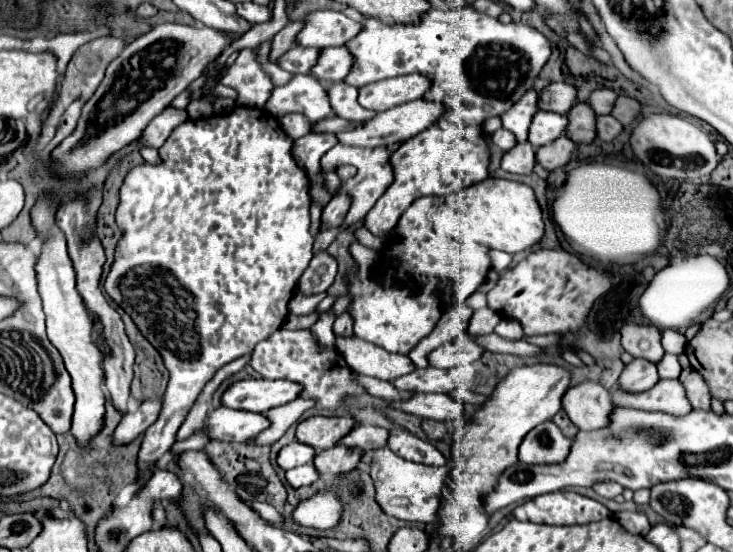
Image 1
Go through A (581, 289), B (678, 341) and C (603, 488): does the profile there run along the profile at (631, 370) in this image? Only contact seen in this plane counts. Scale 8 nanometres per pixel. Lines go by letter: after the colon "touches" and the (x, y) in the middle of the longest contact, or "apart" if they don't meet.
A: apart
B: apart
C: apart

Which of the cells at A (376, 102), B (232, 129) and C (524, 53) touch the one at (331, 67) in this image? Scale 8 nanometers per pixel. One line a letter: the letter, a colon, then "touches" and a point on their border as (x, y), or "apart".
A: apart
B: apart
C: touches (352, 61)

